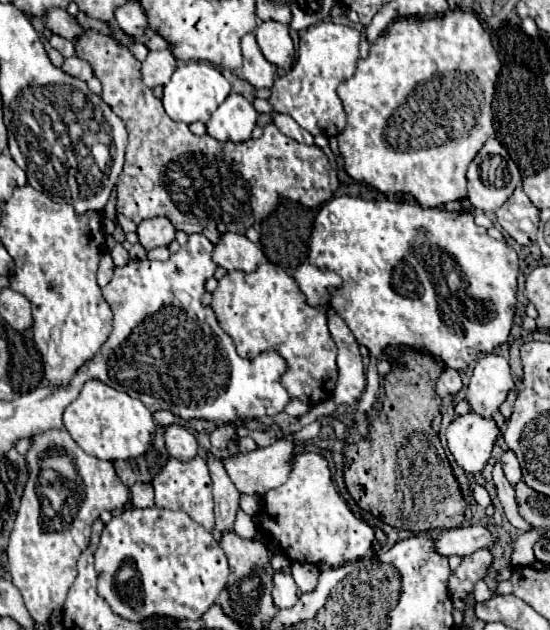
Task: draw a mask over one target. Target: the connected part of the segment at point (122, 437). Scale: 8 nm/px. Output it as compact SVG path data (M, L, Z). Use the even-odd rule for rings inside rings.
M85 382L81 394L67 406L63 424L71 438L91 456L99 460L129 460L145 454L155 436L153 414L143 406L141 400L131 398L125 392L117 392L103 382Z

